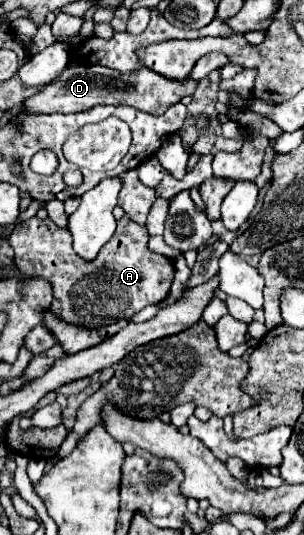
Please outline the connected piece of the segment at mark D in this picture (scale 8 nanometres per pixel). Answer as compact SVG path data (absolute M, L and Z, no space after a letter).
M100 64L74 66L74 68L66 68L58 76L58 80L54 80L54 84L44 86L44 90L38 96L28 98L24 102L24 108L28 108L30 112L36 112L36 114L50 114L50 112L70 114L70 112L90 110L98 104L114 104L114 106L128 104L128 106L148 112L148 114L162 114L162 112L166 112L164 108L178 104L182 100L182 96L194 94L196 86L198 86L198 82L194 82L194 80L184 80L184 82L166 80L164 76L158 76L156 72L152 72L148 68L140 68L138 72L132 72L132 74L122 74L122 72L114 72Z

